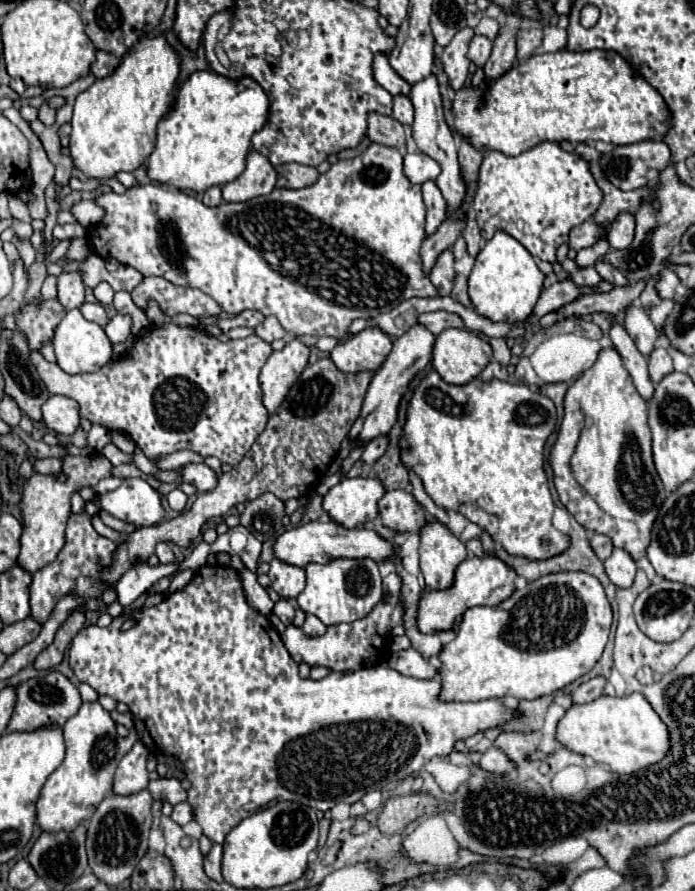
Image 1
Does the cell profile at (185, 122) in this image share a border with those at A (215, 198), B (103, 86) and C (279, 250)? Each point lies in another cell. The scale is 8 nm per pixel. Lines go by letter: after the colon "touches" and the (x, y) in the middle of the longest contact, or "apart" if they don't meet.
A: touches (210, 187)
B: touches (157, 124)
C: touches (175, 187)

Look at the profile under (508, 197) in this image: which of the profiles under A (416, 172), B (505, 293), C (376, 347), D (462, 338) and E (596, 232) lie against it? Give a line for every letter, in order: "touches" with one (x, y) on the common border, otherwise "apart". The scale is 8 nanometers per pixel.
A: apart
B: touches (516, 240)
C: apart
D: apart
E: touches (576, 226)

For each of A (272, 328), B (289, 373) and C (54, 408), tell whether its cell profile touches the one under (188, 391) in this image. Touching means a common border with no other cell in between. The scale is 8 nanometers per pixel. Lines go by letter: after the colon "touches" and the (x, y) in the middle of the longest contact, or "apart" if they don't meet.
A: touches (262, 339)
B: touches (260, 387)
C: touches (70, 398)

